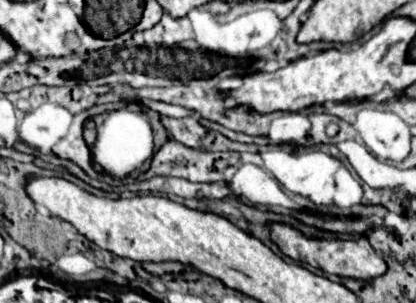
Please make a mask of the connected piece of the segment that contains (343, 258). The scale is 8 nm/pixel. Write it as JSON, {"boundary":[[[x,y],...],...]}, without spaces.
{"boundary":[[[272,225],[272,241],[282,249],[284,255],[298,263],[306,263],[312,267],[318,267],[326,273],[334,273],[338,277],[352,277],[352,279],[376,279],[386,273],[386,261],[380,251],[376,251],[370,245],[360,245],[358,241],[344,241],[344,239],[308,239],[300,231],[288,227],[288,225]]]}

